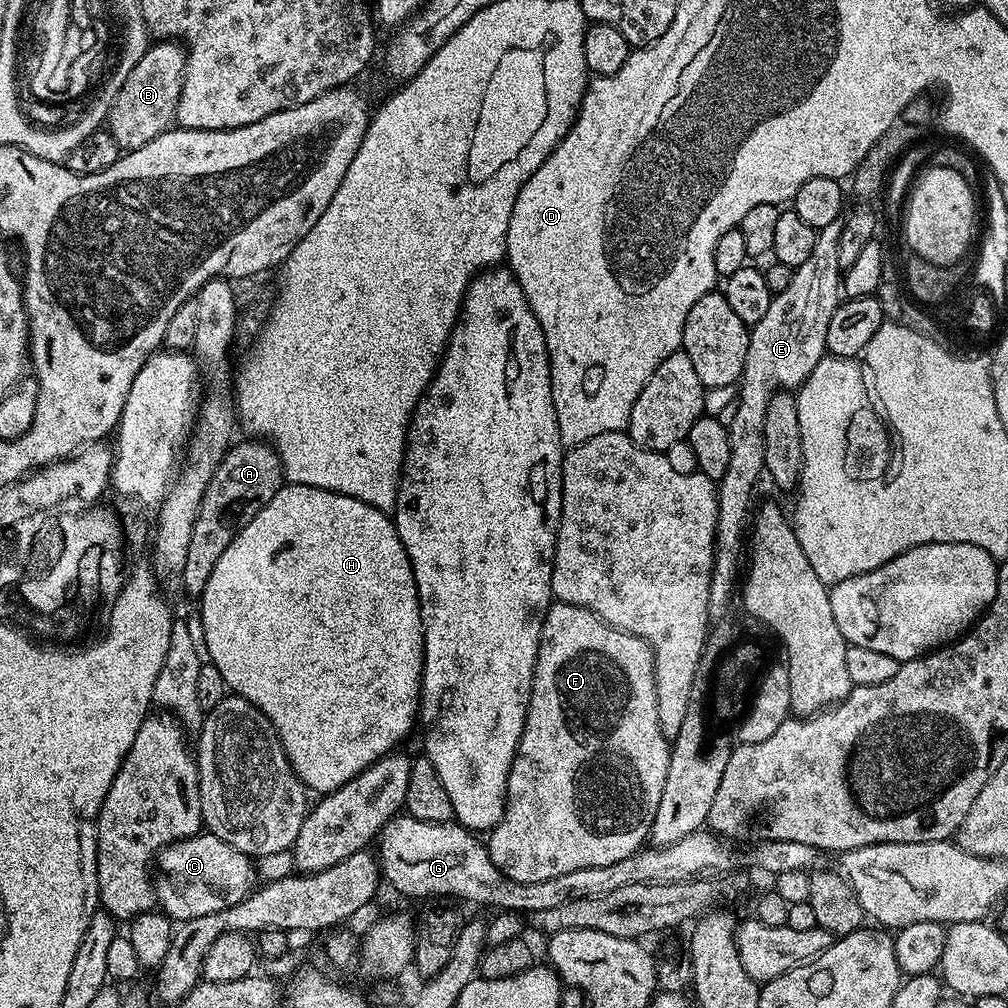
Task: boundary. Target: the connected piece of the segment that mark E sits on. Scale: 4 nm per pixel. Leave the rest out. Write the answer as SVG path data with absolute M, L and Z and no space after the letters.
M834 223L817 231L814 250L810 254L810 258L806 258L806 262L802 262L802 266L795 268L786 290L773 295L770 310L766 310L766 318L762 318L762 322L751 325L748 333L744 375L738 384L736 410L733 421L726 425L730 438L730 466L726 466L726 474L722 474L716 489L714 560L717 565L737 562L740 538L743 534L745 537L746 525L749 523L750 513L754 508L752 491L755 490L760 476L762 480L765 475L764 415L770 398L781 390L799 389L805 378L814 370L814 366L818 366L818 362L823 360L826 355L826 326L830 326L830 318L834 318L834 310L842 303L842 269L838 262L840 230L841 225Z

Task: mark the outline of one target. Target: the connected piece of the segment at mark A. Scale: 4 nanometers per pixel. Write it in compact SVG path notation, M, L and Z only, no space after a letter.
M244 438L241 444L236 442L229 447L206 486L206 494L202 494L198 518L194 518L194 534L190 534L190 550L186 550L182 583L192 598L200 597L206 590L206 582L210 582L210 574L214 574L214 566L218 566L218 558L222 558L226 546L234 542L240 529L250 523L254 514L258 514L285 483L280 453L271 443Z

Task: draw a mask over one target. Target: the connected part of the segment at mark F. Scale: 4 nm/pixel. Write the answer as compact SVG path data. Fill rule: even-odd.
M553 603L544 615L544 625L540 628L536 669L532 675L532 693L528 699L528 713L520 735L520 744L516 747L516 757L512 759L512 769L508 775L504 813L496 827L491 829L489 836L492 837L486 840L494 866L514 882L545 882L547 879L569 874L570 871L582 870L586 866L610 866L641 851L652 830L652 819L658 810L658 798L662 798L662 786L666 786L671 753L669 737L662 734L662 726L658 722L656 672L652 669L652 650L647 642L641 636L632 636L604 624L590 610L573 604Z

